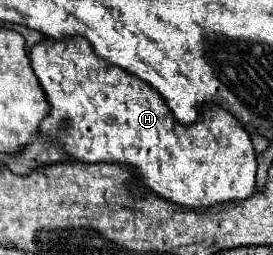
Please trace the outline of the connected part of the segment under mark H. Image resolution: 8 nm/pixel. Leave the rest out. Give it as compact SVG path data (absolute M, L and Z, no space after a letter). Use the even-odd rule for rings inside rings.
M80 37L44 39L30 49L32 69L48 97L50 113L42 121L42 131L58 141L68 155L84 163L130 163L136 167L140 181L150 187L158 197L174 201L184 207L210 207L224 201L240 201L252 195L256 187L256 153L248 131L220 105L204 105L202 119L184 125L176 121L164 99L148 83L114 67L94 55L90 43ZM62 119L68 119L68 127L62 129Z

